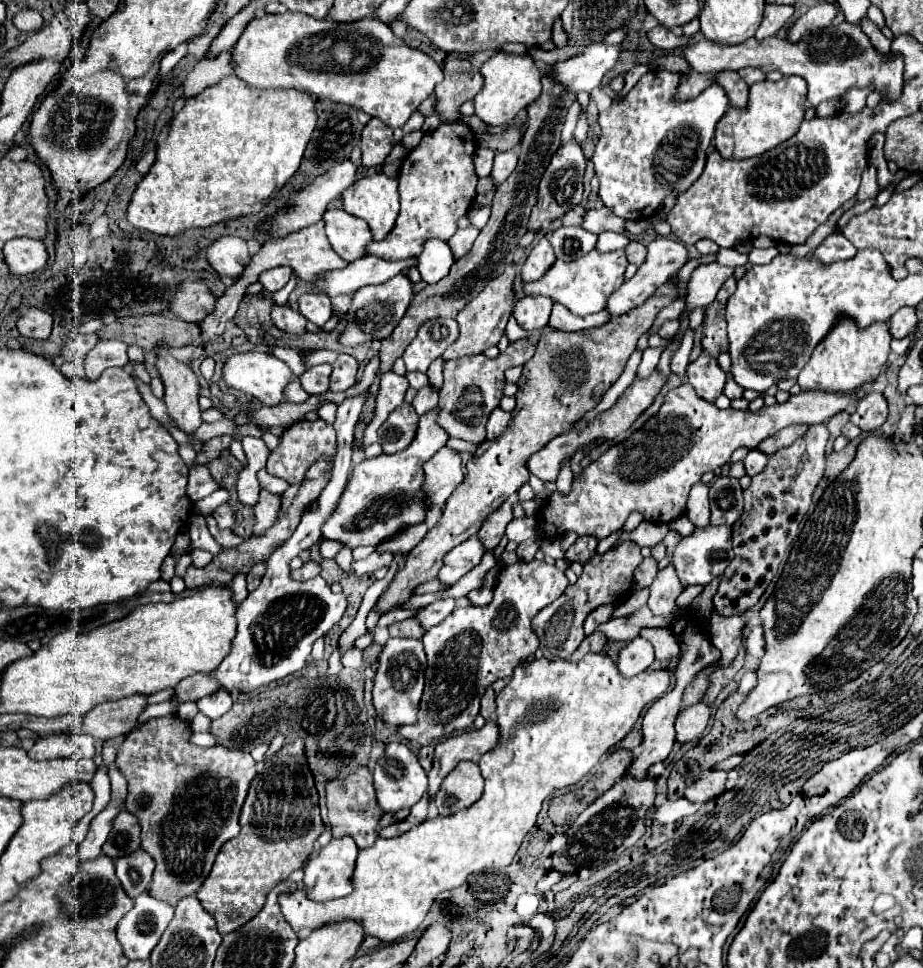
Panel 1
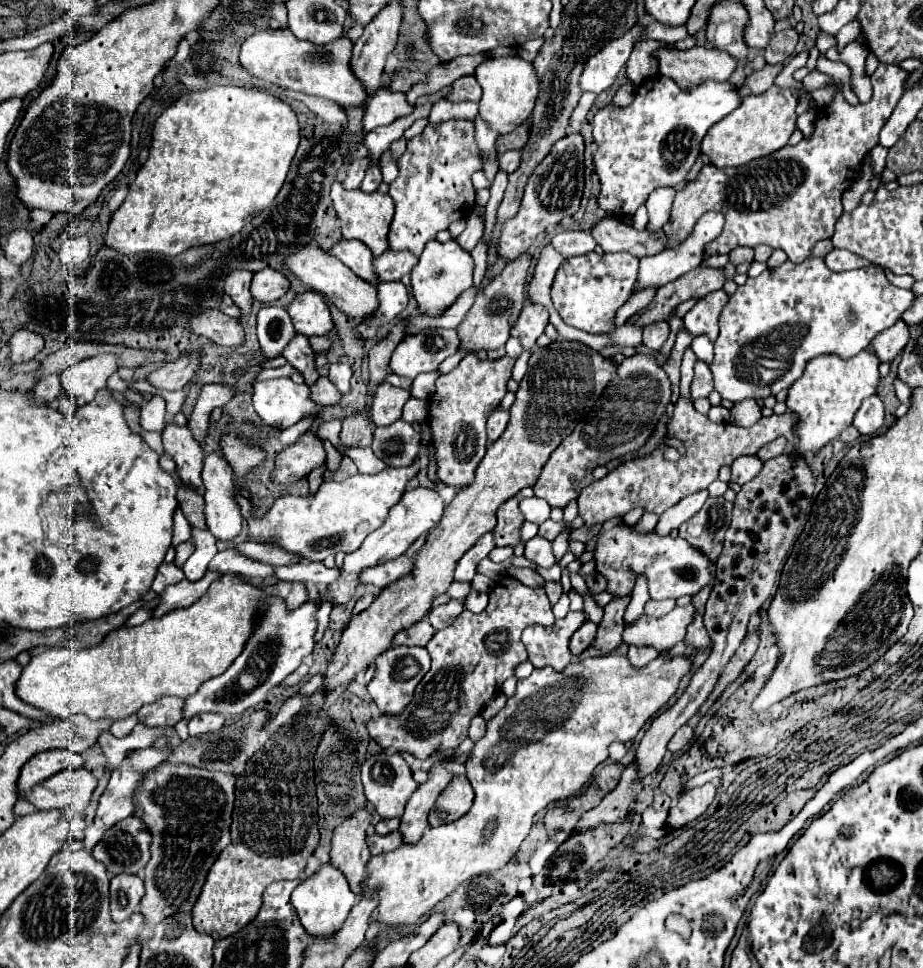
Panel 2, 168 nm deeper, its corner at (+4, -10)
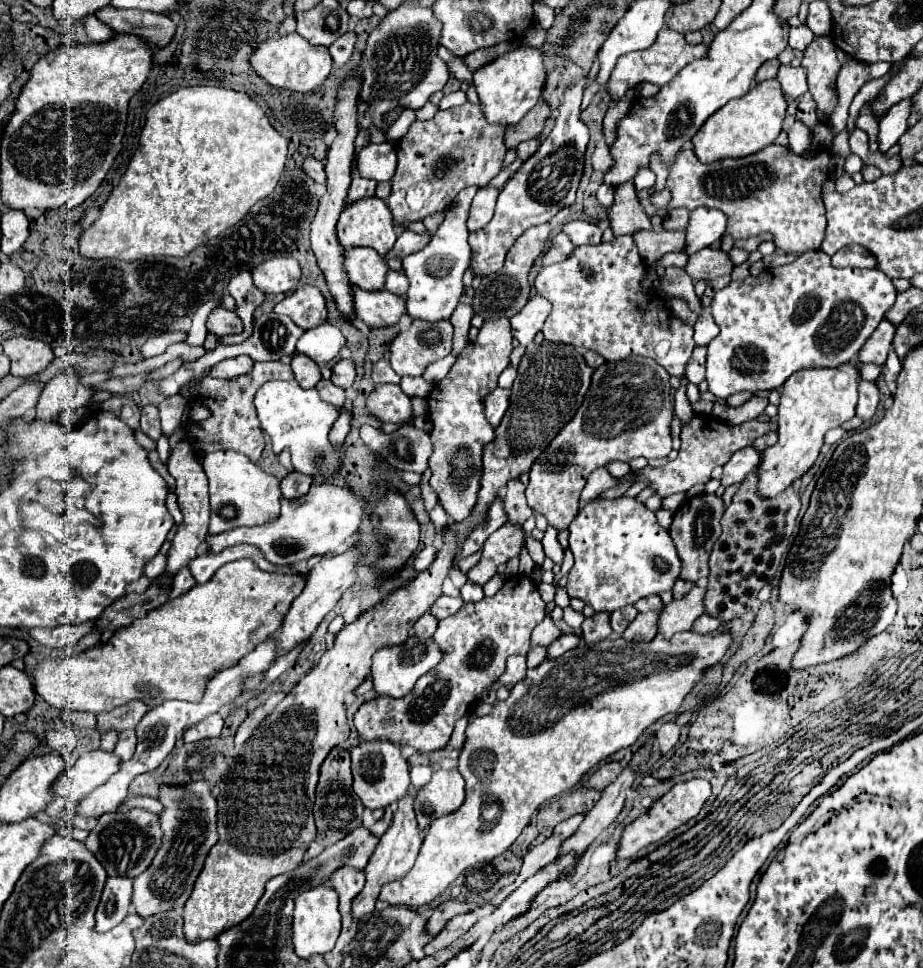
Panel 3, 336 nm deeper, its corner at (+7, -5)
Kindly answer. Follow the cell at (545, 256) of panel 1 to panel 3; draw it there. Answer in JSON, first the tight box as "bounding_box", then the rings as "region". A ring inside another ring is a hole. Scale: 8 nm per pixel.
{"bounding_box":[543,234,575,266],"region":[[[557,234],[553,240],[551,240],[551,248],[543,254],[543,266],[549,266],[549,264],[555,264],[555,262],[561,262],[565,260],[571,250],[575,246],[571,244],[571,240],[565,236],[565,234]]]}

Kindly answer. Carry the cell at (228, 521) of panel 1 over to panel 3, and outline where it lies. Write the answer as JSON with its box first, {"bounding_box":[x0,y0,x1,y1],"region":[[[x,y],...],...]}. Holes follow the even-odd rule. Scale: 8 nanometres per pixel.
{"bounding_box":[203,450,279,534],"region":[[[231,450],[211,452],[203,456],[203,470],[209,478],[209,498],[211,498],[211,524],[209,534],[221,534],[239,526],[263,524],[279,514],[279,480],[259,466],[255,466],[247,456]]]}

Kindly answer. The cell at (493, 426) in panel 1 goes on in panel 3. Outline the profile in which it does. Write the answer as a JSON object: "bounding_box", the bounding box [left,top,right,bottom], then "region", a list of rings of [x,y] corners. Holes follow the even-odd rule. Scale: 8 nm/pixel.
{"bounding_box":[485,388,509,428],"region":[[[497,388],[495,392],[491,392],[487,398],[485,398],[485,416],[487,416],[487,422],[497,428],[505,410],[509,406],[509,390],[503,390],[503,388]]]}

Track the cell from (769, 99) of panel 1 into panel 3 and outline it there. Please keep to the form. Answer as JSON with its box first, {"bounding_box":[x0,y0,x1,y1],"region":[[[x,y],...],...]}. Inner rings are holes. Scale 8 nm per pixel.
{"bounding_box":[695,80,787,162],"region":[[[765,80],[761,84],[755,84],[739,102],[729,102],[719,110],[719,114],[713,114],[699,134],[695,134],[695,156],[701,162],[715,162],[723,158],[743,158],[753,152],[763,150],[765,146],[773,144],[783,128],[783,120],[787,114],[787,100],[781,90],[781,84],[777,80]]]}

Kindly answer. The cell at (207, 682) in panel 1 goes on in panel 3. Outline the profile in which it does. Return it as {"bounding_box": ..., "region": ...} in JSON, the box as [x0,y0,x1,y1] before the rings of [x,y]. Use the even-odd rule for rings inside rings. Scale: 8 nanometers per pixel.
{"bounding_box":[97,700,149,732],"region":[[[135,700],[135,702],[129,702],[125,706],[119,706],[111,712],[103,712],[97,716],[97,724],[99,724],[99,732],[105,732],[105,730],[127,730],[127,728],[137,728],[137,724],[141,722],[141,718],[149,712],[149,706]]]}

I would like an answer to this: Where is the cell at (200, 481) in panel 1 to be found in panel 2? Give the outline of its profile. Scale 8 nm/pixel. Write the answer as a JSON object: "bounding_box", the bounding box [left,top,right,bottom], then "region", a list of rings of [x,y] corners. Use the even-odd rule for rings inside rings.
{"bounding_box":[236,461,420,561],"region":[[[418,461],[408,467],[388,467],[376,475],[354,475],[344,481],[322,481],[318,491],[312,495],[282,495],[274,501],[274,507],[264,513],[262,517],[252,515],[252,505],[242,495],[236,495],[238,503],[242,505],[242,515],[250,523],[248,541],[256,543],[270,543],[288,553],[300,555],[304,561],[324,561],[328,555],[336,553],[352,553],[356,551],[362,541],[378,529],[390,507],[400,501],[404,495],[406,483],[416,477],[420,465]]]}

